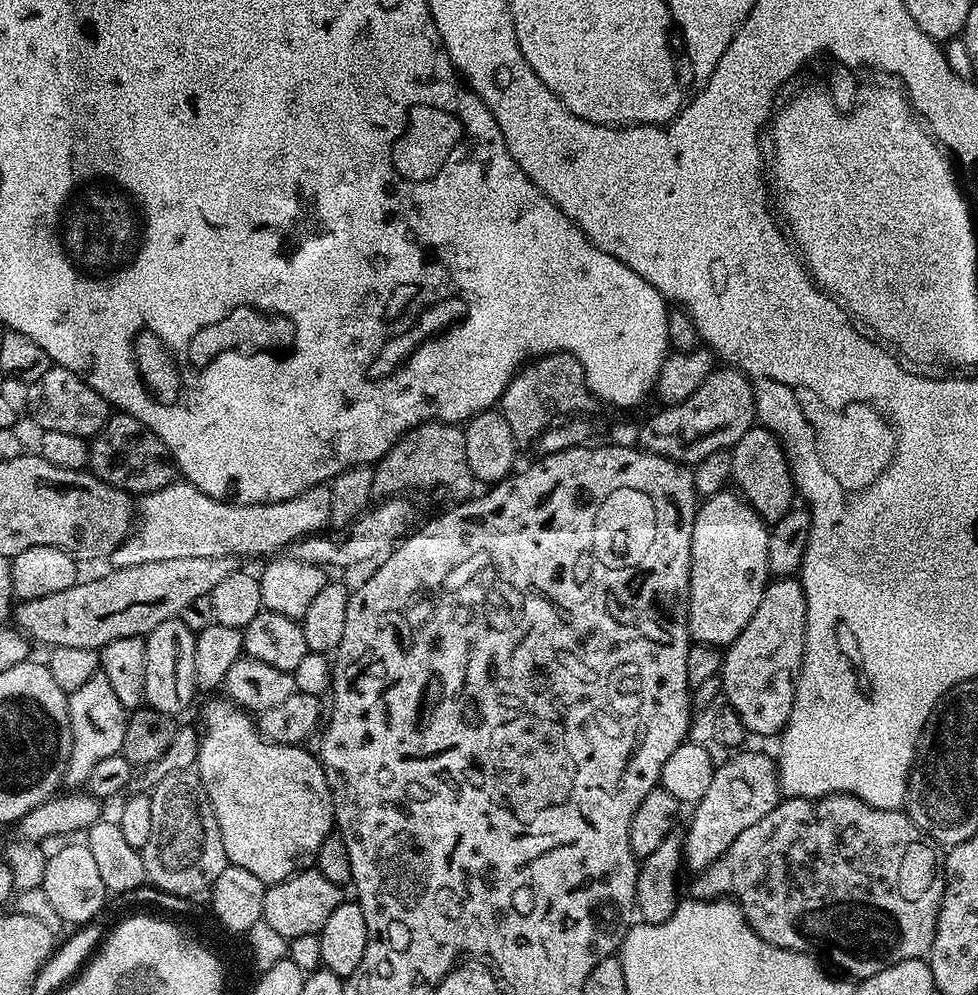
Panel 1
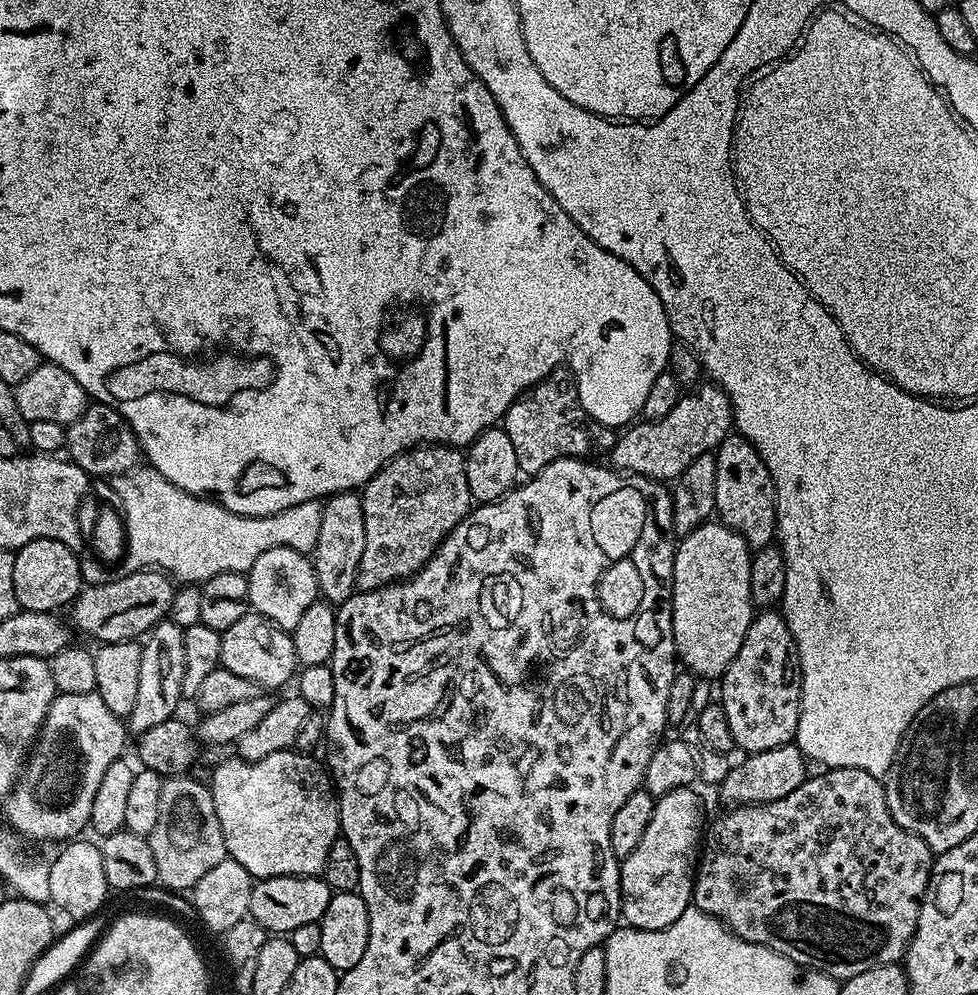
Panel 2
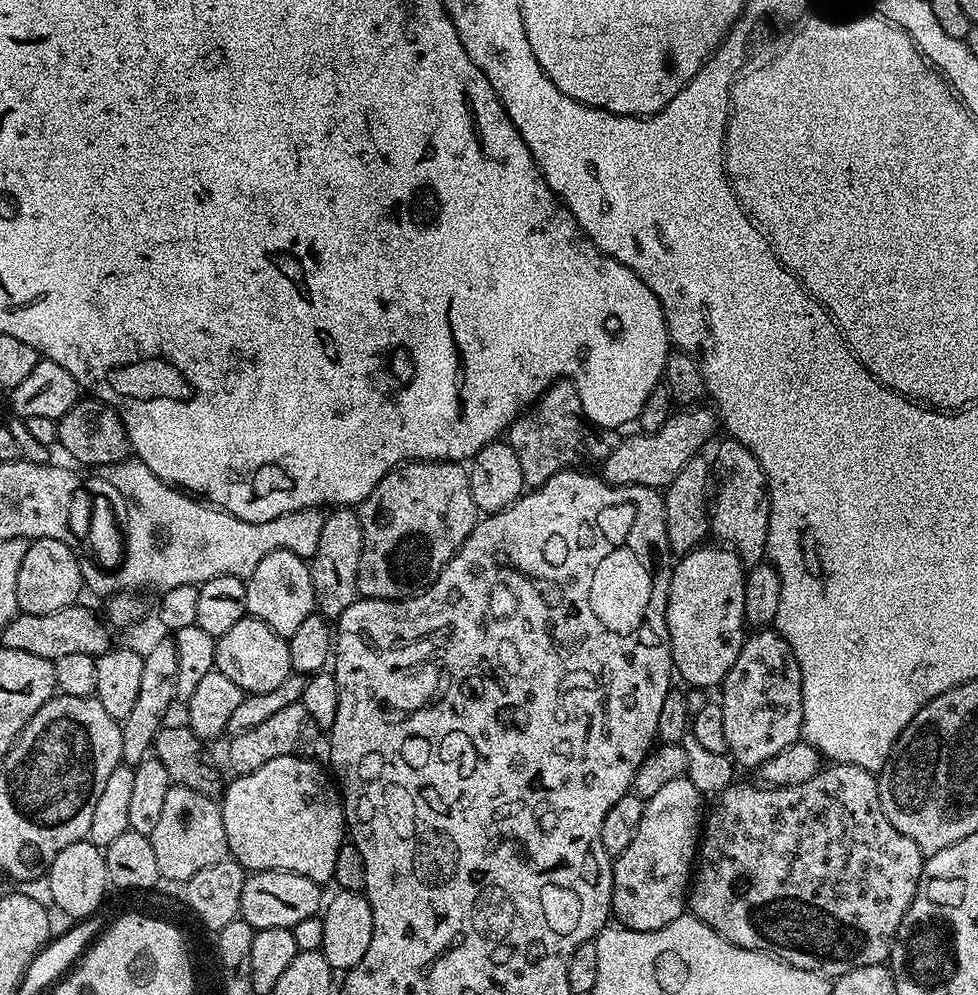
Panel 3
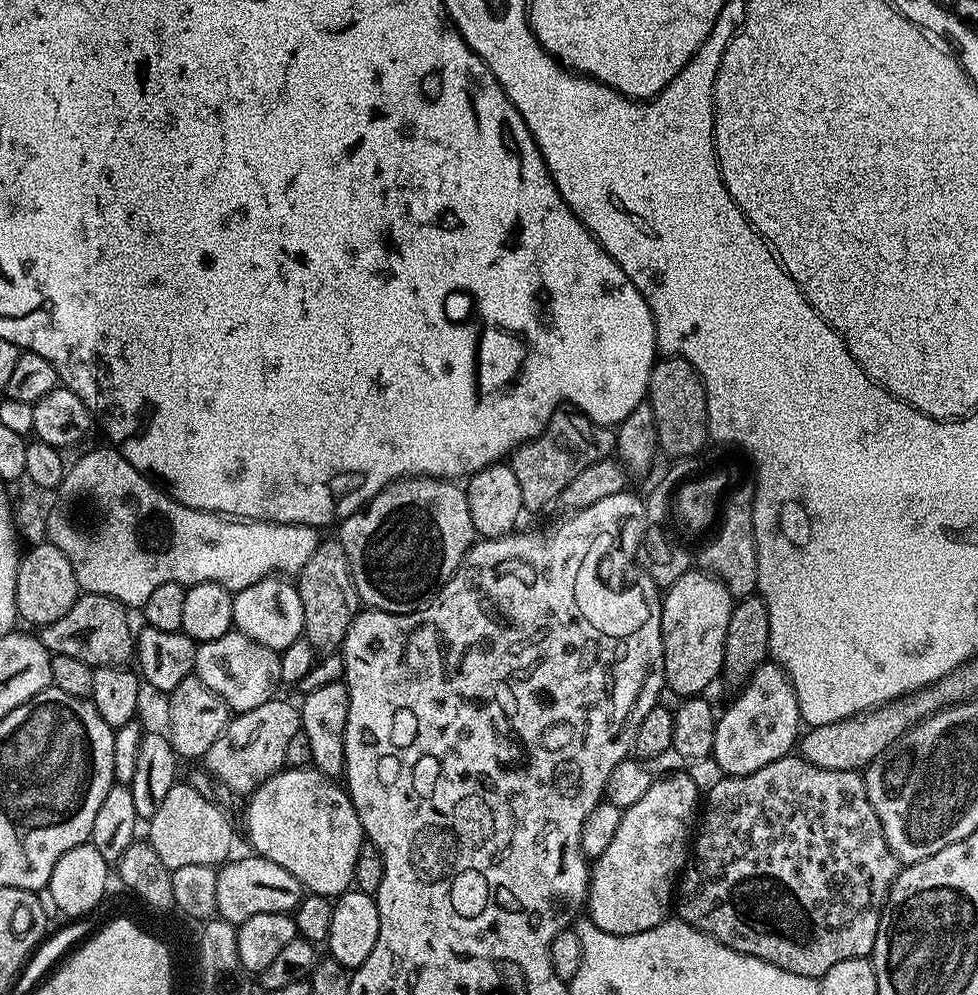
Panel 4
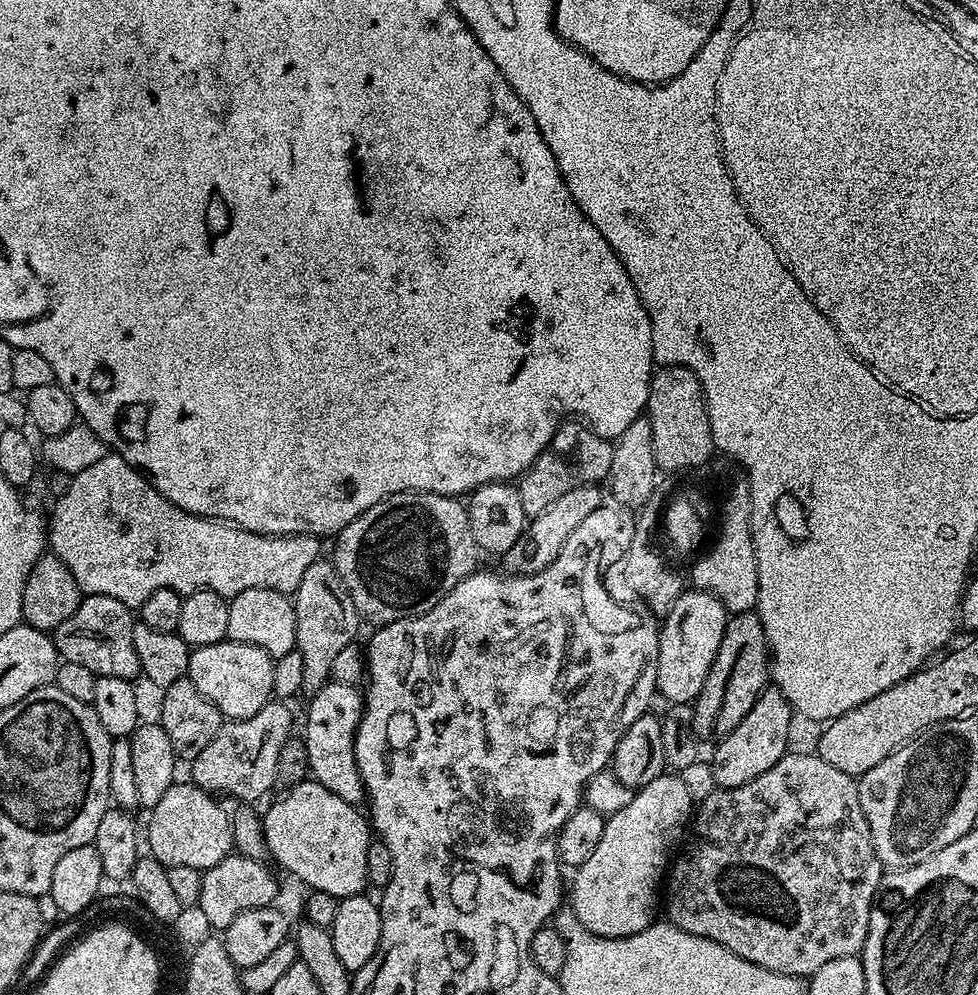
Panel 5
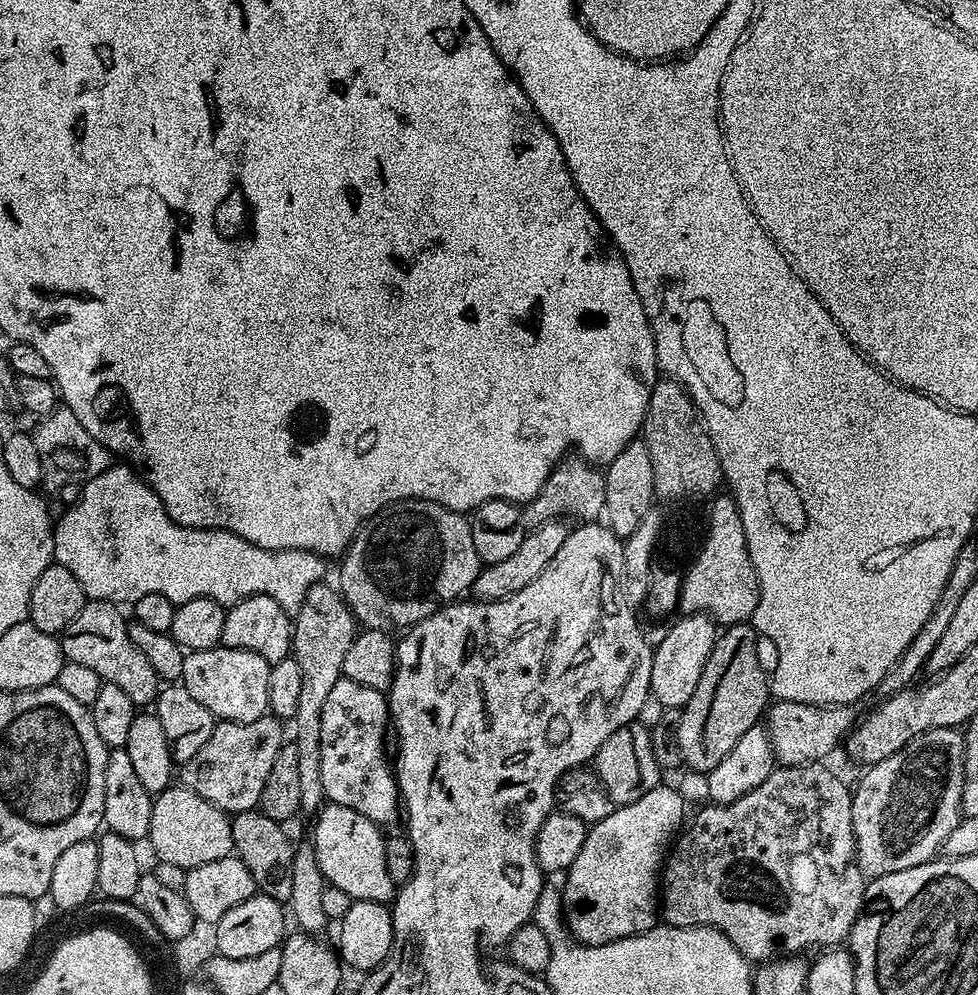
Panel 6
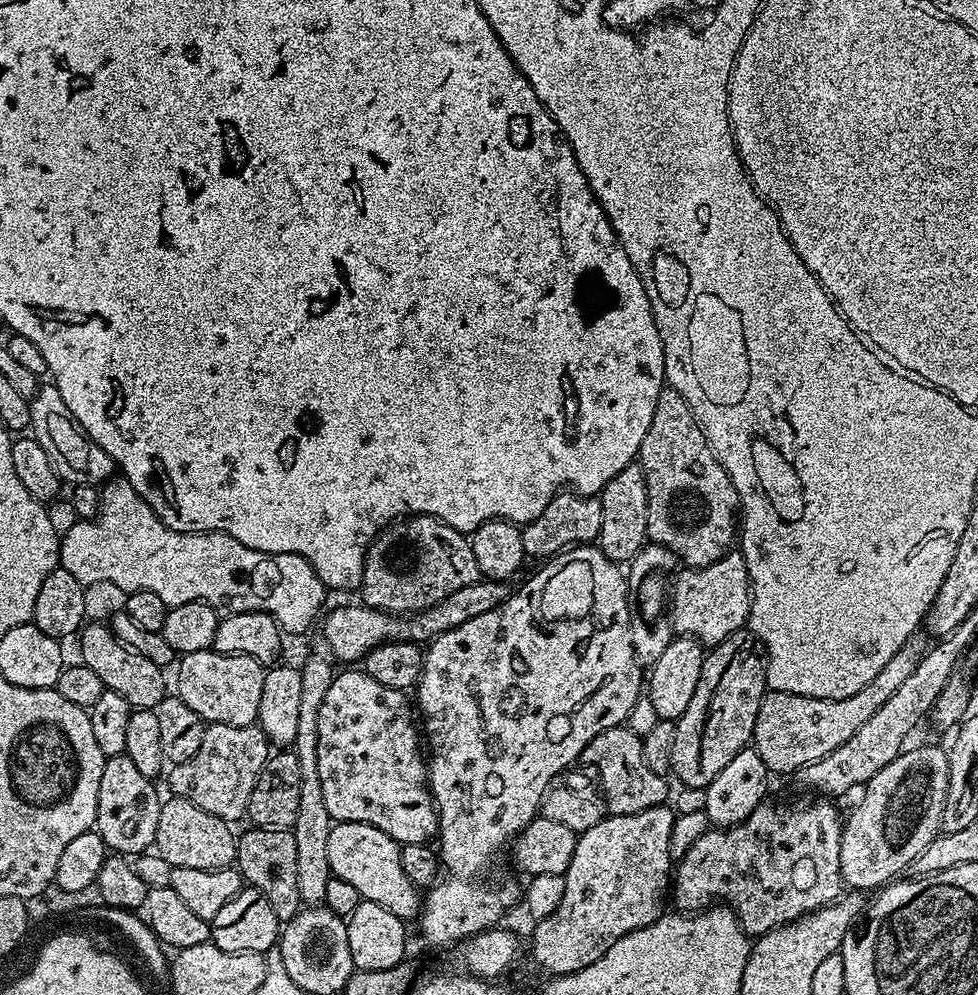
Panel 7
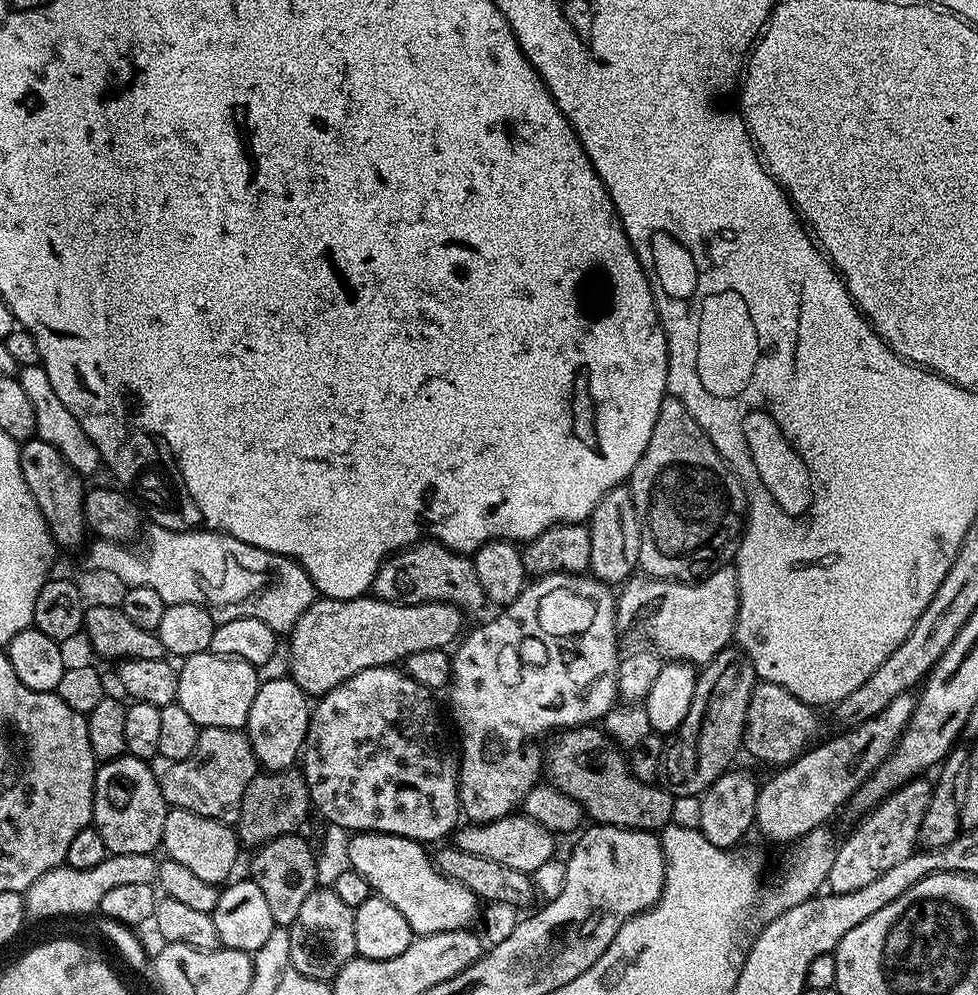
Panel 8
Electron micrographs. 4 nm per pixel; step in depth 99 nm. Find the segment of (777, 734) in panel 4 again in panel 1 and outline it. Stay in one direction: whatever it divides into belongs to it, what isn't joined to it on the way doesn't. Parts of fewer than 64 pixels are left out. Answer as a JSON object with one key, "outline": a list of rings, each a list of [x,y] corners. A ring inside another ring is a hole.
{"outline":[[[773,579],[742,634],[727,645],[718,673],[722,696],[727,707],[738,714],[745,733],[772,736],[787,728],[796,701],[796,678],[804,661],[805,616],[804,591],[799,579]]]}

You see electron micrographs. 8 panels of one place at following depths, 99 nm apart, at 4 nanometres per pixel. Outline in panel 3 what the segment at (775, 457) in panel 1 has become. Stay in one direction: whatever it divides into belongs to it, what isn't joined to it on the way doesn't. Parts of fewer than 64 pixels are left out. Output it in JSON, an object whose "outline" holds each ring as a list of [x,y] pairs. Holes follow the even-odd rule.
{"outline":[[[724,438],[716,456],[720,459],[721,466],[728,471],[729,480],[721,486],[717,496],[715,493],[714,503],[710,508],[711,535],[713,537],[716,535],[720,539],[717,541],[723,542],[729,549],[734,550],[741,561],[755,561],[759,557],[756,555],[759,552],[761,555],[765,551],[764,536],[768,532],[768,479],[760,463],[754,458],[754,454],[750,454],[750,450],[746,450],[746,446],[742,446],[737,440]]]}

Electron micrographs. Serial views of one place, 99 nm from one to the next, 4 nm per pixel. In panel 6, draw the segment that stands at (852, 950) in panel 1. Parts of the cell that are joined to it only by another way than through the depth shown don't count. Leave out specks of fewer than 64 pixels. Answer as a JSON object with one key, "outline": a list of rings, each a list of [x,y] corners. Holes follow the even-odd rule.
{"outline":[[[823,763],[785,764],[773,768],[770,778],[759,786],[754,786],[750,794],[742,794],[733,804],[705,803],[700,812],[679,833],[674,847],[667,853],[666,863],[662,869],[662,920],[669,928],[717,928],[746,957],[749,962],[767,962],[785,956],[808,954],[811,948],[827,950],[840,946],[852,933],[854,922],[859,918],[866,903],[864,889],[866,877],[856,862],[856,839],[852,821],[853,789],[847,788]]]}

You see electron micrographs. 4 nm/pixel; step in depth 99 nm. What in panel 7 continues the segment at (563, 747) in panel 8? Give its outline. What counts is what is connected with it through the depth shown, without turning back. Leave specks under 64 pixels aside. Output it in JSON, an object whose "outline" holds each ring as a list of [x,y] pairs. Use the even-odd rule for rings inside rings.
{"outline":[[[627,726],[602,730],[602,734],[598,734],[598,738],[594,738],[594,742],[586,746],[586,750],[582,750],[580,760],[596,767],[596,772],[600,775],[598,787],[604,793],[604,806],[611,815],[638,814],[642,810],[661,807],[669,799],[670,787],[668,788],[667,784],[669,781],[654,774],[654,770],[646,766],[646,758],[642,758],[642,738]]]}

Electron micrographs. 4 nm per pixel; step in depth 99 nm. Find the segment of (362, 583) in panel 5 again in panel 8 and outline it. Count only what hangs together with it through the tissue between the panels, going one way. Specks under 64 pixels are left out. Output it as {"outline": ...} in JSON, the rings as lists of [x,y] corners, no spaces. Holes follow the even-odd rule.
{"outline":[[[431,538],[421,539],[419,544],[411,545],[389,556],[378,570],[371,591],[377,600],[395,604],[442,602],[454,604],[468,614],[478,611],[486,604],[482,582],[478,582],[478,574],[471,559]]]}

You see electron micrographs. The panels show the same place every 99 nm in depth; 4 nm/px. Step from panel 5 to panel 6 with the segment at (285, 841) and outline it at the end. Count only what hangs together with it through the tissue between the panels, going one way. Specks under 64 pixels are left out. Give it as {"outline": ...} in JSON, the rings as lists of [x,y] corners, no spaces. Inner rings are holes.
{"outline":[[[325,803],[315,813],[316,825],[312,828],[310,847],[316,856],[325,881],[338,890],[346,890],[353,900],[369,900],[379,904],[388,904],[395,897],[398,885],[390,878],[386,870],[385,837],[380,836],[381,829],[357,810],[346,806]]]}

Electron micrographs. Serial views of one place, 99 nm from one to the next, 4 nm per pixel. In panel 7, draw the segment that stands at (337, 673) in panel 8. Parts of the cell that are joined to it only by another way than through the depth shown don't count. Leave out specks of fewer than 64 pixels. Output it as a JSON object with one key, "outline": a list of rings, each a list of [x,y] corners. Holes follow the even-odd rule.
{"outline":[[[481,579],[470,586],[462,586],[462,590],[454,590],[450,598],[442,598],[434,606],[430,606],[421,612],[409,612],[407,614],[397,614],[395,612],[383,612],[377,608],[367,608],[363,602],[348,604],[345,608],[336,608],[324,620],[324,640],[328,643],[327,651],[331,653],[337,661],[341,660],[341,665],[348,666],[351,660],[363,661],[364,655],[370,650],[374,650],[380,644],[388,644],[391,640],[410,640],[413,642],[430,642],[435,636],[441,636],[446,630],[454,630],[462,626],[462,622],[470,622],[470,618],[478,618],[478,614],[486,614],[486,610],[494,610],[503,600],[507,600],[510,595],[509,585],[502,580]]]}

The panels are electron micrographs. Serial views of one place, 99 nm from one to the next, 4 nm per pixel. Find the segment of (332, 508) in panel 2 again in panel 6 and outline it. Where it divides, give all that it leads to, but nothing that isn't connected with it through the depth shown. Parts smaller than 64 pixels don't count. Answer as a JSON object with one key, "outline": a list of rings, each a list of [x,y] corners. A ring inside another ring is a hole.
{"outline":[[[328,582],[315,584],[304,599],[304,605],[295,609],[292,625],[291,655],[302,670],[302,691],[298,697],[298,710],[294,717],[296,737],[294,743],[298,748],[299,785],[301,786],[300,812],[315,814],[320,811],[326,797],[322,790],[322,706],[326,706],[326,697],[334,682],[342,679],[342,661],[350,642],[358,631],[358,621],[348,609],[348,603],[335,587]]]}

